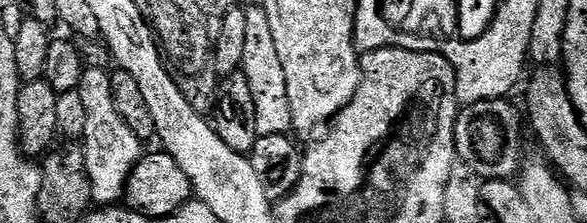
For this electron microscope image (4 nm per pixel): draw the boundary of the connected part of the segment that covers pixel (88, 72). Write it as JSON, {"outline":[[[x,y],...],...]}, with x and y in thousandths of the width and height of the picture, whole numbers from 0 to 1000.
{"outline":[[[145,305],[135,408],[141,475],[147,480],[147,570],[140,610],[143,726],[153,803],[157,897],[165,924],[191,928],[213,897],[211,848],[218,830],[218,789],[242,700],[242,637],[221,570],[201,516],[194,480],[191,350],[184,309]]]}

